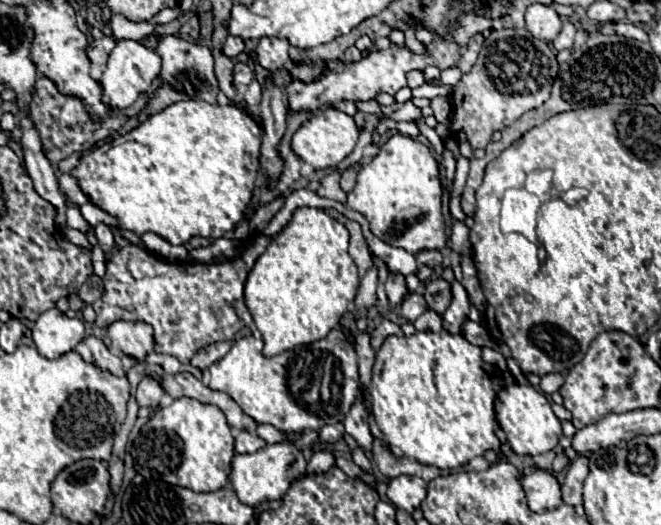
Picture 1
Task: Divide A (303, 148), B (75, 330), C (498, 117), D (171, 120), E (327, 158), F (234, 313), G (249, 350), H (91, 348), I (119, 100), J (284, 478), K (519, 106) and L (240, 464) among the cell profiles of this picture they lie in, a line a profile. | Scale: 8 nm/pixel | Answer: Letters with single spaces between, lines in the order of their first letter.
A E
B
C K
D
F
G
H
I
J L

